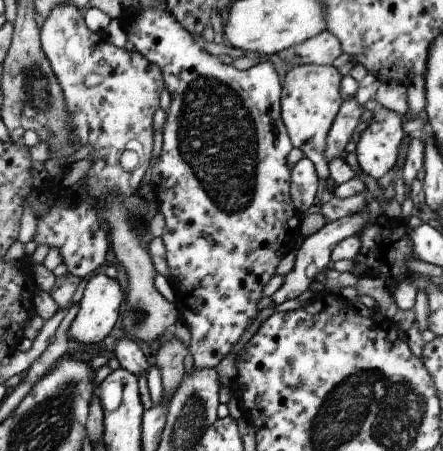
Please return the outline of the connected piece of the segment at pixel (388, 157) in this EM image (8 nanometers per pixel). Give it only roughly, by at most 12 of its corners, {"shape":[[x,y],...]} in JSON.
{"shape":[[381,107],[356,146],[360,170],[379,180],[396,166],[403,117]]}

